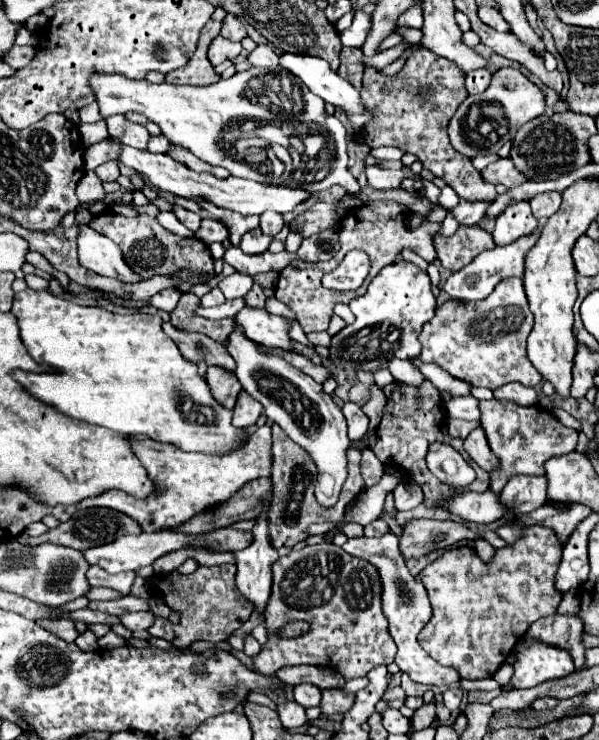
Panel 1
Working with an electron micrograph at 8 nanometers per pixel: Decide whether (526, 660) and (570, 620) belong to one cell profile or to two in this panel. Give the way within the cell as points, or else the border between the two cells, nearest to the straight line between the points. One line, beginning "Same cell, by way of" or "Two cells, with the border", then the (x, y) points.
Two cells, with the border (525, 639), (531, 640), (535, 638), (548, 646), (568, 651), (576, 670)

